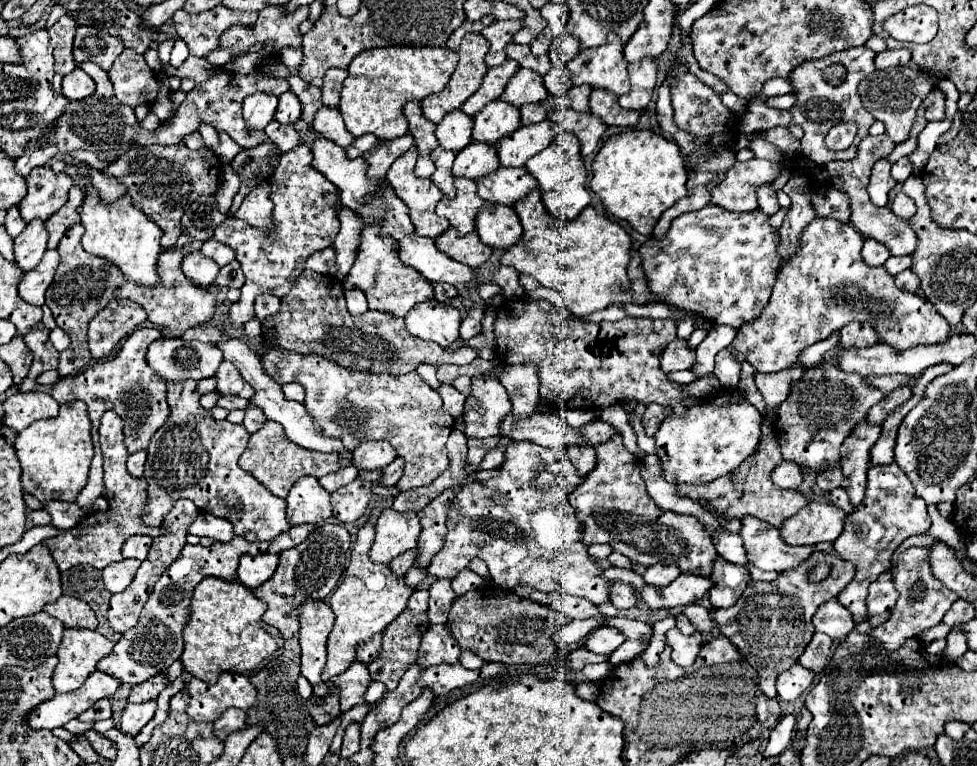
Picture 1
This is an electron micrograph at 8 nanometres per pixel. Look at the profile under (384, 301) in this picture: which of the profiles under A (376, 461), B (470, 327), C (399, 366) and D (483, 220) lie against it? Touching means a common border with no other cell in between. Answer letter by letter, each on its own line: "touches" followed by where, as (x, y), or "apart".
A: apart
B: apart
C: touches (386, 311)
D: apart

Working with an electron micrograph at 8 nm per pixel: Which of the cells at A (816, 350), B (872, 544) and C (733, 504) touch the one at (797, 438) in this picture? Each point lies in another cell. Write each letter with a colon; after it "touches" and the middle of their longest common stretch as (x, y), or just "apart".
A: touches (813, 365)
B: apart
C: touches (777, 439)

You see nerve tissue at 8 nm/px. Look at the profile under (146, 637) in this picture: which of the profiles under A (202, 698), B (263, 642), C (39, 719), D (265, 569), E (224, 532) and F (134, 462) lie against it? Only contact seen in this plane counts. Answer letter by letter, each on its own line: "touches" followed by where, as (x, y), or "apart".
A: apart
B: touches (190, 605)
C: touches (110, 675)
D: touches (245, 554)
E: touches (224, 541)
F: apart

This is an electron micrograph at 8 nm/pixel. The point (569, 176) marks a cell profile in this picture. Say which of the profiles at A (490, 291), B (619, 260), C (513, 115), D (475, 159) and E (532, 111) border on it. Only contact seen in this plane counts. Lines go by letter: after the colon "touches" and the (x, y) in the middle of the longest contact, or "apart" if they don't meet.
A: apart
B: touches (555, 216)
C: apart
D: apart
E: apart

